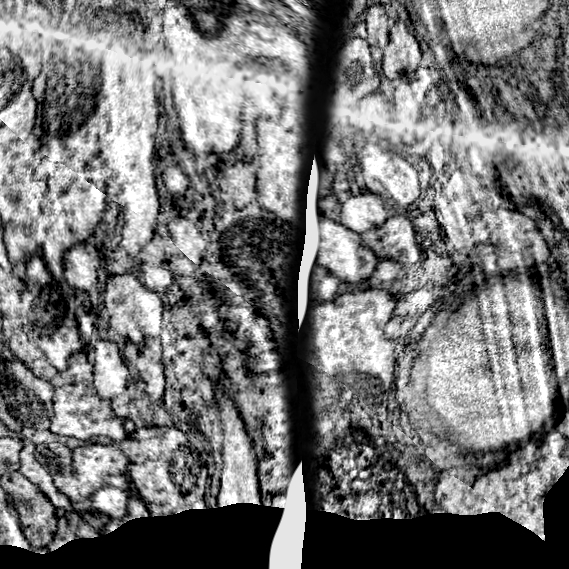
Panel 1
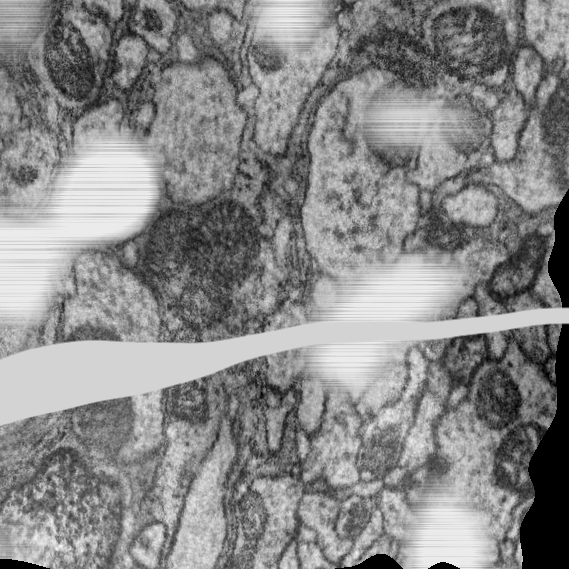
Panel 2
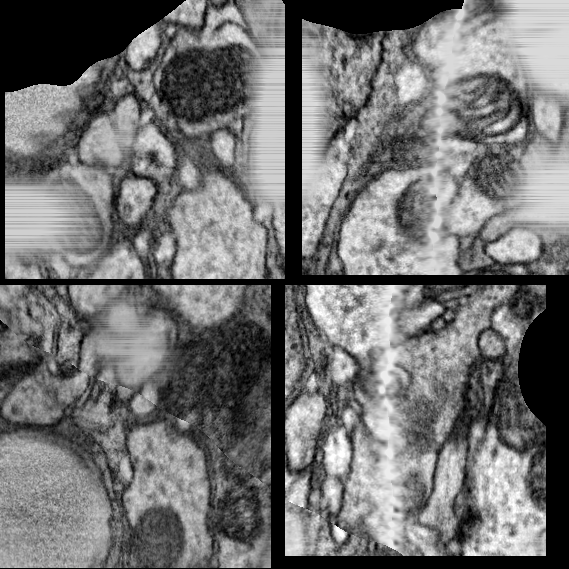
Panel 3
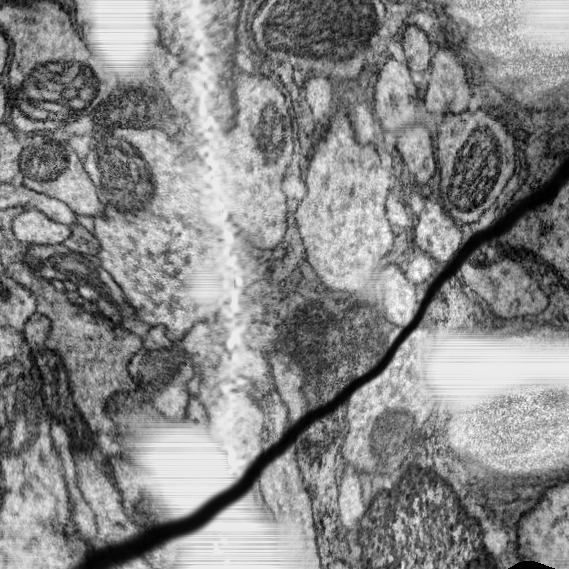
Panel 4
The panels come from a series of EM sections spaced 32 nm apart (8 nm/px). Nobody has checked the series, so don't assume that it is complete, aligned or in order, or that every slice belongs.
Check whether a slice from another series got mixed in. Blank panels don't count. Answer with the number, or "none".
none

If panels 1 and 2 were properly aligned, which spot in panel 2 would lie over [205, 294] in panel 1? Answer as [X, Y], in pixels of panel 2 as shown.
[232, 317]

